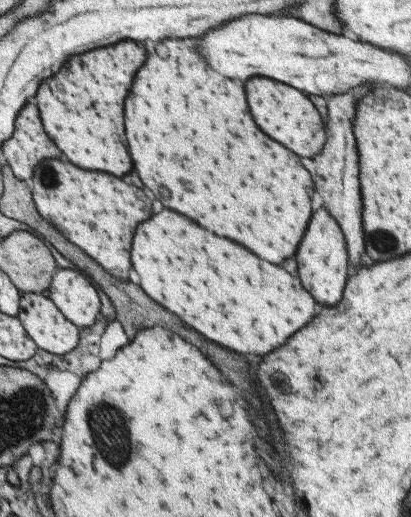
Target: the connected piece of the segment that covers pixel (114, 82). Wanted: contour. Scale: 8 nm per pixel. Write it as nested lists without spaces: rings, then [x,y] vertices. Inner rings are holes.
[[[121,41],[109,47],[99,47],[81,55],[73,55],[55,77],[47,79],[43,87],[39,87],[39,95],[35,95],[35,103],[39,103],[39,115],[43,115],[43,127],[47,127],[47,135],[59,143],[59,149],[71,163],[89,171],[105,171],[111,175],[123,175],[131,169],[131,159],[125,147],[123,135],[123,99],[131,87],[131,79],[139,65],[145,61],[145,51],[139,43]]]

